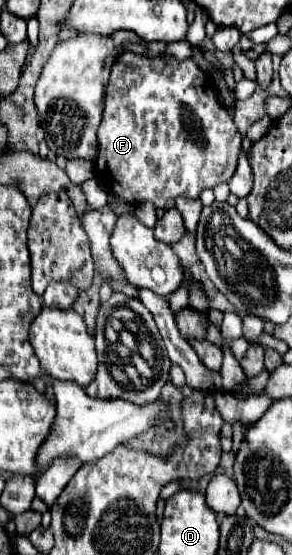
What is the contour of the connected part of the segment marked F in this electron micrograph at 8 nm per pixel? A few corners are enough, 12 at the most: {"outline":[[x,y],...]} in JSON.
{"outline":[[191,59],[113,63],[99,181],[127,203],[227,183],[241,133]]}

